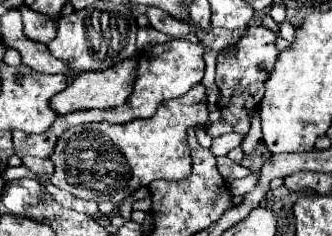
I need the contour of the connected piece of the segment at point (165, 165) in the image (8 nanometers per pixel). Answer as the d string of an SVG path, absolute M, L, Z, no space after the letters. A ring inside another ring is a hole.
M197 83L183 97L165 101L149 119L137 119L123 125L87 123L67 129L53 153L53 185L69 191L79 199L113 201L121 205L135 189L147 187L155 179L185 179L191 171L187 129L195 123L209 121L205 87Z

